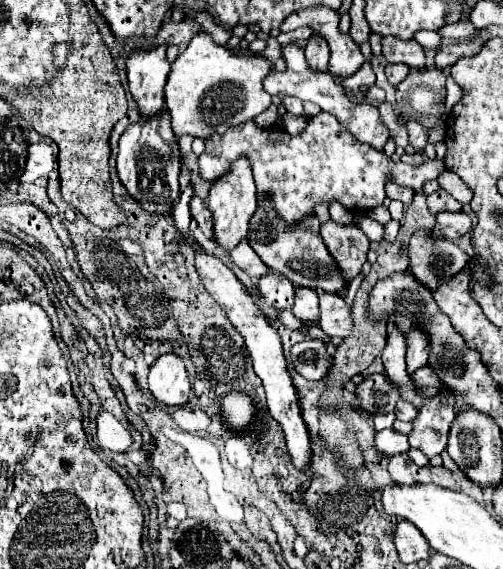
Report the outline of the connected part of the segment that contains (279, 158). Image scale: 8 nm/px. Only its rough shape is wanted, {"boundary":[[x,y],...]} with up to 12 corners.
{"boundary":[[333,115],[297,137],[253,121],[211,135],[199,173],[249,157],[257,193],[287,225],[313,205],[383,203],[447,169],[393,163]]}

